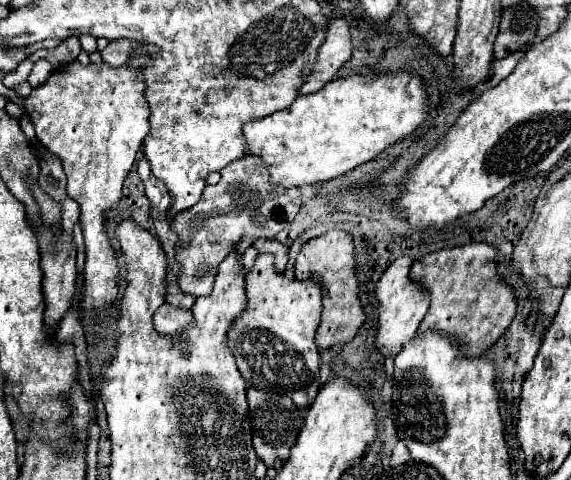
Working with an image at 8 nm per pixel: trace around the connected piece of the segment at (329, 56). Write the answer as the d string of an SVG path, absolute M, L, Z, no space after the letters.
M342 18L330 20L326 40L318 50L318 62L312 74L304 82L300 94L314 94L322 90L330 80L338 76L338 70L350 60L352 54L352 32L350 24Z

